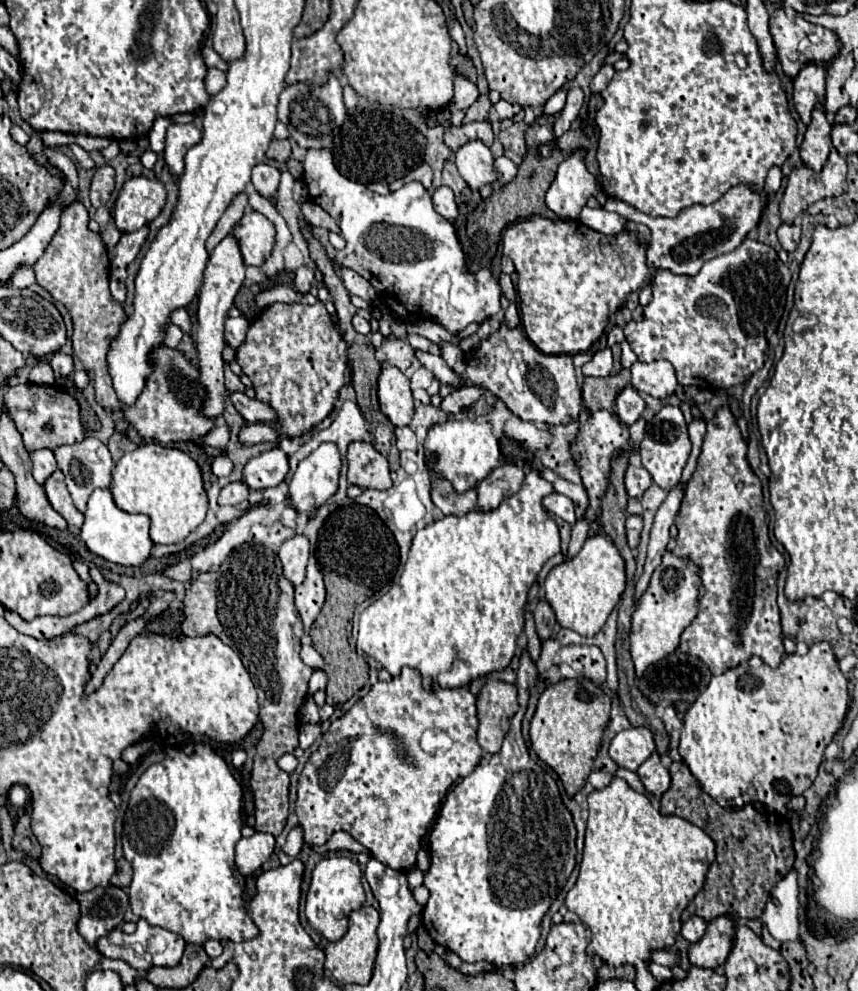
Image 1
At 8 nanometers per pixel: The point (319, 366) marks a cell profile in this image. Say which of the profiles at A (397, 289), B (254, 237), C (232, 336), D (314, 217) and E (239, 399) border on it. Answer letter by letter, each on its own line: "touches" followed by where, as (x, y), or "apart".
A: apart
B: apart
C: touches (245, 336)
D: apart
E: touches (272, 407)

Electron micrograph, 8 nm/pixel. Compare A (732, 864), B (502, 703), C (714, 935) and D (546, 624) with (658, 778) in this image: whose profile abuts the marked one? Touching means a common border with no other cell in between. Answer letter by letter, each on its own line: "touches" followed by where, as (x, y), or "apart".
A: touches (670, 780)
B: apart
C: apart
D: apart

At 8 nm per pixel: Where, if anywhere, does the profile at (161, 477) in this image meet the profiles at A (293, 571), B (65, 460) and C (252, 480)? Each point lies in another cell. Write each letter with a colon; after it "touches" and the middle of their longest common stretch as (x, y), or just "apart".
A: apart
B: touches (112, 475)
C: apart

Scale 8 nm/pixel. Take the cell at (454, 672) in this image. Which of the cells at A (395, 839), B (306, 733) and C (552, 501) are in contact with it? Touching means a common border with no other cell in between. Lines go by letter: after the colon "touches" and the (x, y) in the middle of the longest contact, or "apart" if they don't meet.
A: touches (421, 680)
B: apart
C: touches (542, 502)

